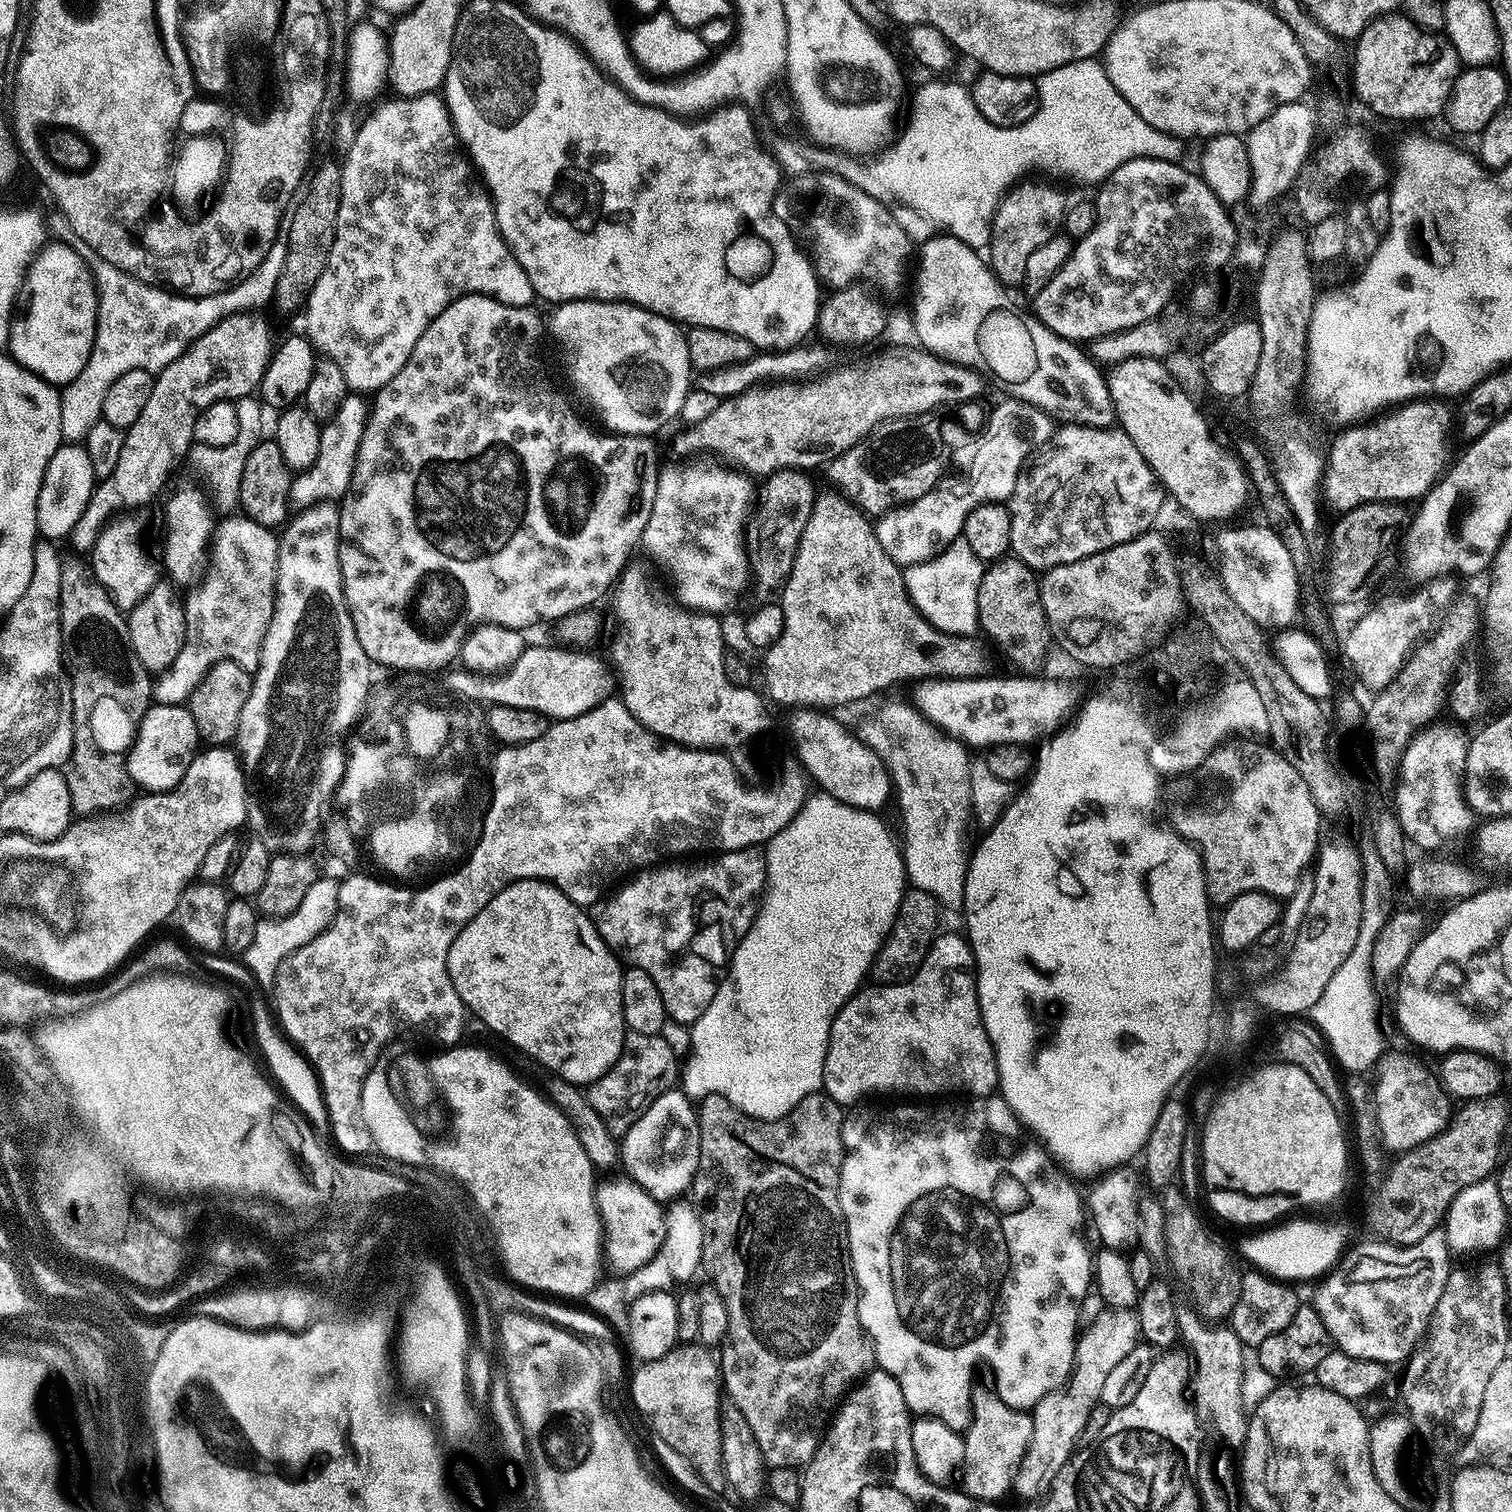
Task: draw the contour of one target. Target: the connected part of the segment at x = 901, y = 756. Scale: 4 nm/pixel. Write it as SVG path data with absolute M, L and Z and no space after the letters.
M880 704L878 705L872 716L864 719L859 728L856 729L856 734L863 741L864 745L870 750L874 750L874 754L878 754L878 758L882 758L882 762L888 767L888 774L892 778L892 786L894 789L895 799L900 799L900 816L904 819L904 840L902 836L902 851L904 853L904 875L907 883L912 888L922 890L926 894L930 894L940 905L941 909L948 910L948 908L956 908L956 910L964 907L964 883L966 882L966 874L968 873L968 861L970 859L969 853L964 852L964 831L968 828L968 815L973 814L977 824L982 830L992 828L996 824L998 818L1003 814L1008 807L1009 802L1013 799L1016 793L1016 788L1013 783L1000 780L994 776L988 768L985 757L978 756L971 761L968 761L969 749L965 747L961 741L957 740L955 736L949 736L939 724L932 723L919 707L908 704Z

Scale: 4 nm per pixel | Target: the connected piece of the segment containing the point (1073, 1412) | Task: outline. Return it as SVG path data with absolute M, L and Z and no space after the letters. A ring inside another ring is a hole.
M1105 1306L1092 1323L1087 1325L1076 1342L1076 1353L1072 1363L1072 1373L1061 1388L1050 1390L1031 1409L1032 1446L1028 1448L1018 1466L1018 1474L1012 1483L1015 1495L1033 1498L1045 1495L1052 1487L1052 1479L1072 1459L1078 1448L1082 1430L1086 1426L1086 1418L1090 1418L1090 1410L1100 1403L1102 1385L1107 1376L1114 1371L1114 1366L1130 1354L1142 1337L1137 1313L1131 1308L1110 1308Z

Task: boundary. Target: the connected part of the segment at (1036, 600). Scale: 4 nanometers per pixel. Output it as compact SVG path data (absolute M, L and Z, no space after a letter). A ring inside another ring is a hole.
M1005 558L985 567L984 577L978 586L979 631L1014 657L1024 672L1030 672L1028 670L1039 664L1052 642L1050 616L1046 611L1046 600L1040 597L1036 576L1037 573L1020 560Z

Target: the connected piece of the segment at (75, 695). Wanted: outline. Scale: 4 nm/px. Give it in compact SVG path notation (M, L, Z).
M84 682L84 686L80 684L78 692L71 692L71 694L72 700L78 700L78 706L72 706L72 708L78 708L78 710L72 710L72 712L78 712L78 714L72 714L72 716L80 716L80 718L72 718L72 754L70 757L72 772L70 770L64 772L70 794L74 794L72 806L78 806L78 810L95 810L97 814L100 814L100 806L111 806L113 810L118 810L118 802L122 802L126 806L126 798L134 798L132 775L128 773L128 770L122 770L126 758L118 758L118 754L102 754L102 752L92 754L90 752L90 750L96 750L96 746L94 746L92 732L88 728L88 718L86 718L88 716L88 706L94 702L94 698L88 696L88 682Z

